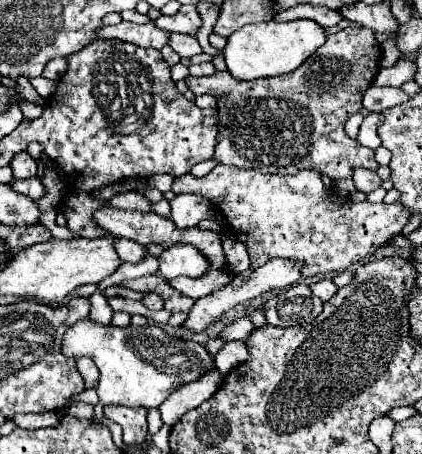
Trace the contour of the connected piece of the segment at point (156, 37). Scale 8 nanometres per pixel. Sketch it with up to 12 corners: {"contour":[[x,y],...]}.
{"contour":[[148,21],[102,25],[96,39],[162,49],[168,31]]}

